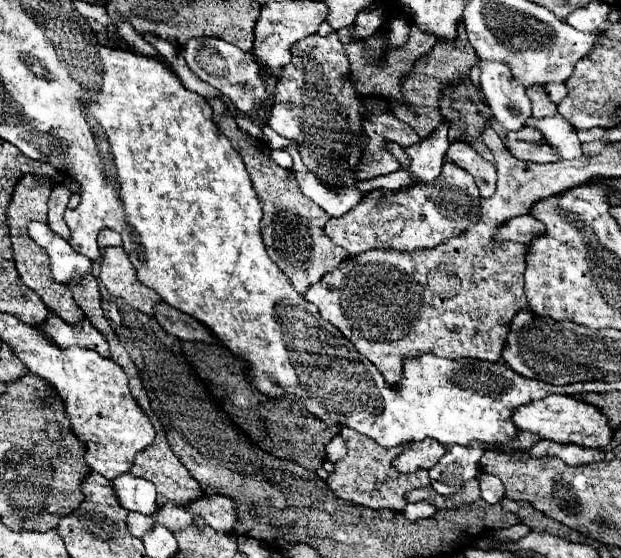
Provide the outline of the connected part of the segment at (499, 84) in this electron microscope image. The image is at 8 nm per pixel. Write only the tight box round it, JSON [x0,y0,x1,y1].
[479,60,531,130]

